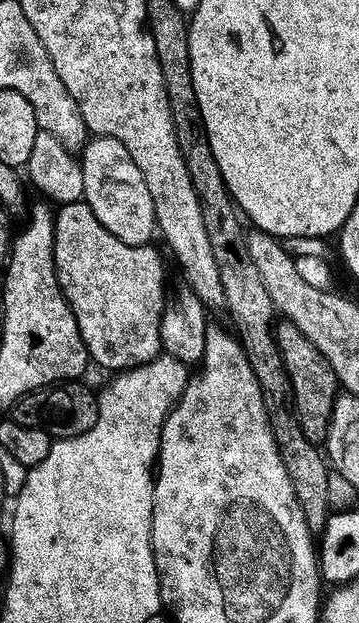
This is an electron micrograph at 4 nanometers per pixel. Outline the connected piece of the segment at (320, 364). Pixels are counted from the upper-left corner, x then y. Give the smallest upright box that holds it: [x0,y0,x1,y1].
[277,323,341,442]

